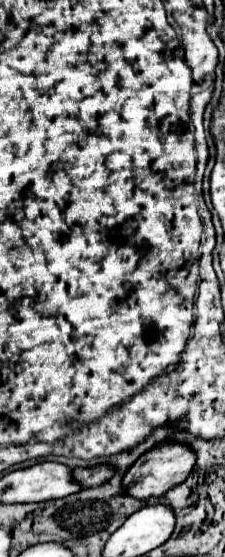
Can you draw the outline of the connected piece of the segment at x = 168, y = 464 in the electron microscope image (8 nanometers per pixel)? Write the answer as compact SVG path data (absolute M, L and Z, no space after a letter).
M163 443L159 447L153 447L145 455L141 455L123 475L123 489L127 495L135 499L147 499L147 497L159 497L165 495L171 487L183 483L187 475L191 473L195 465L195 453L179 443Z

